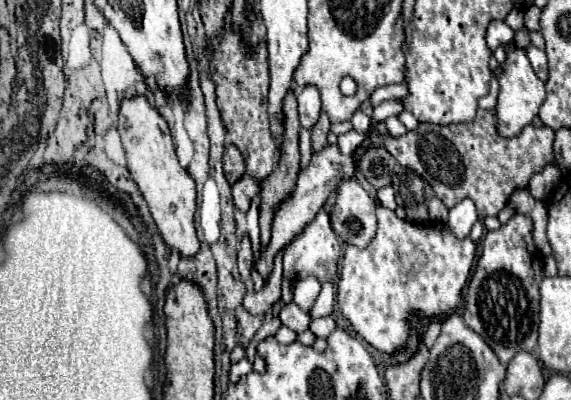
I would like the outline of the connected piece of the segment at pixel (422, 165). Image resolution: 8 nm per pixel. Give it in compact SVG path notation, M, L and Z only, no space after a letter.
M478 110L474 120L460 124L420 124L416 130L398 138L380 134L372 126L368 130L368 142L372 148L388 150L400 166L418 172L448 208L456 206L464 198L474 200L480 218L498 216L514 190L528 186L534 172L540 172L546 164L554 162L552 128L526 126L520 136L504 140L496 132L496 118L492 116L492 110Z

